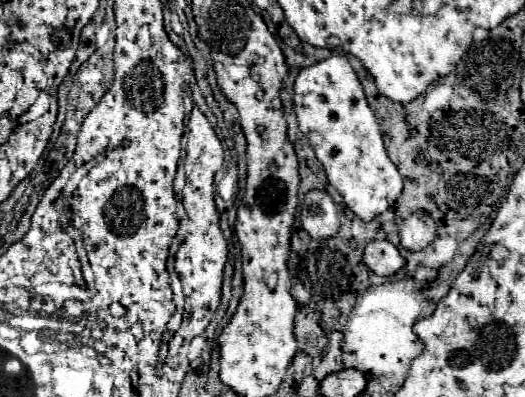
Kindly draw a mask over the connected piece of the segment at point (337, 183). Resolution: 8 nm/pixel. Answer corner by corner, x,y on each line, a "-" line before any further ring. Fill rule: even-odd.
331,56
303,68
295,80
293,106
299,130
311,140
329,184
337,188
347,208
363,222
385,212
401,194
403,178
383,148
379,124
347,58

